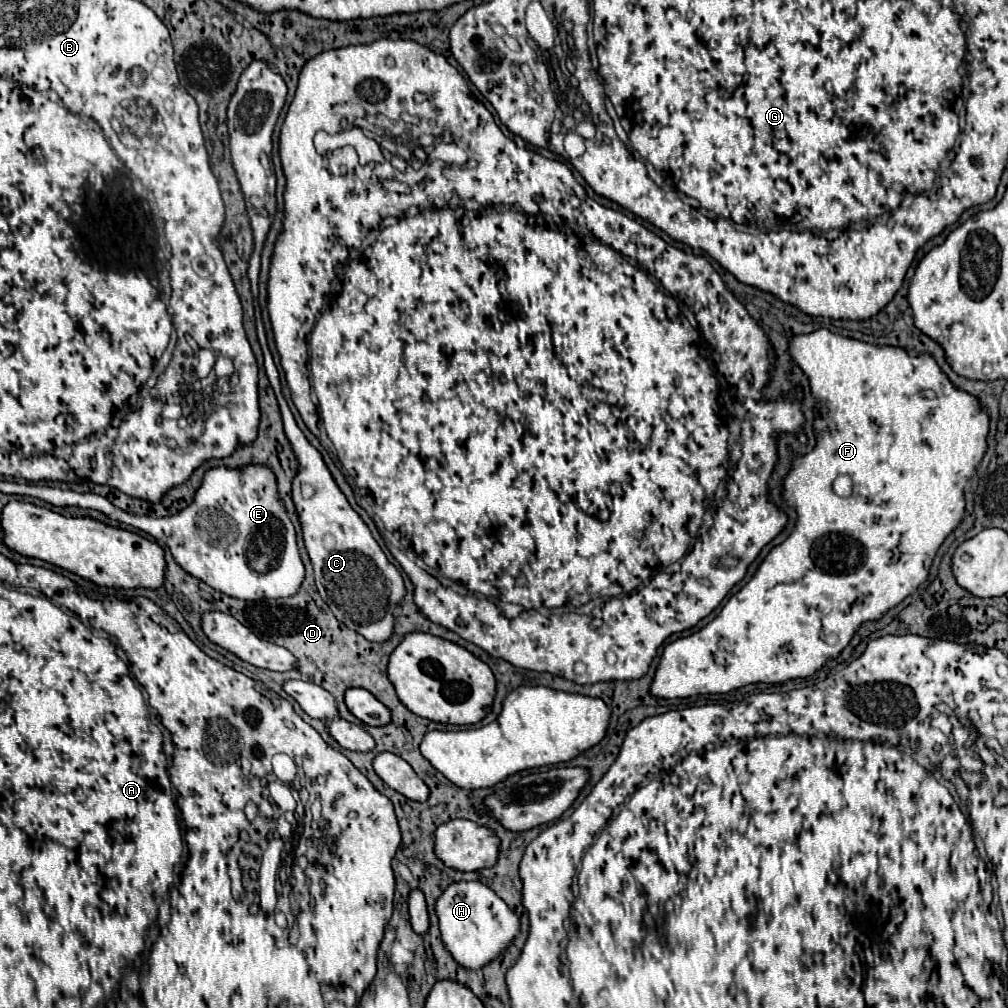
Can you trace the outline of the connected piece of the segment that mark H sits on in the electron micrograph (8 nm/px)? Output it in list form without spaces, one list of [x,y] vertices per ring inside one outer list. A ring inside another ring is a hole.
[[[479,881],[449,885],[437,899],[435,909],[445,947],[459,965],[469,969],[479,969],[503,955],[519,933],[519,917],[507,907],[507,903],[503,903],[503,899],[499,899],[499,895],[495,895],[495,891],[491,891],[491,887],[481,885]]]

